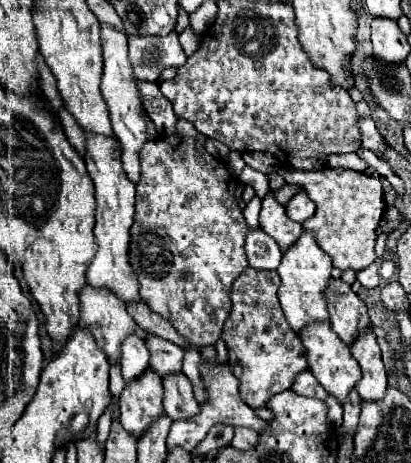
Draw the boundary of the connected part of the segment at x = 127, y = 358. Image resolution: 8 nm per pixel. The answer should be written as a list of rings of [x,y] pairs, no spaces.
[[[130,336],[126,342],[122,342],[122,358],[120,358],[120,368],[122,368],[122,378],[126,384],[134,382],[140,374],[148,370],[148,348],[142,338]]]

